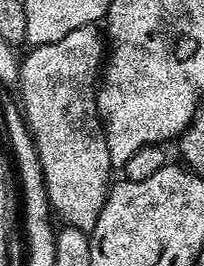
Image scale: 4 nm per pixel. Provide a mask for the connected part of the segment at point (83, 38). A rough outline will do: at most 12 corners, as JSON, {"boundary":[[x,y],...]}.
{"boundary":[[99,25],[31,47],[18,102],[48,205],[91,232],[114,173]]}

